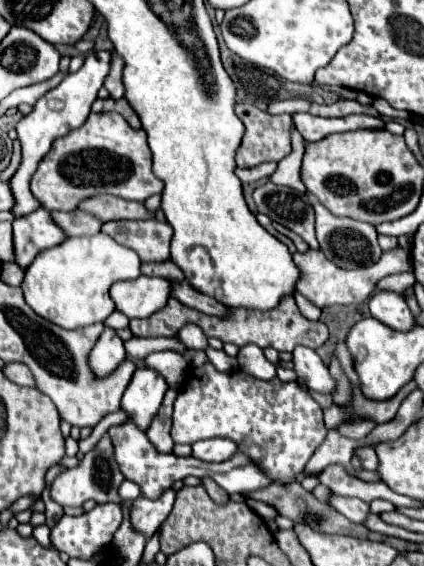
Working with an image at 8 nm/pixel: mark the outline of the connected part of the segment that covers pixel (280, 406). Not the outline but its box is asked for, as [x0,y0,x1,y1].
[170,361,326,485]

